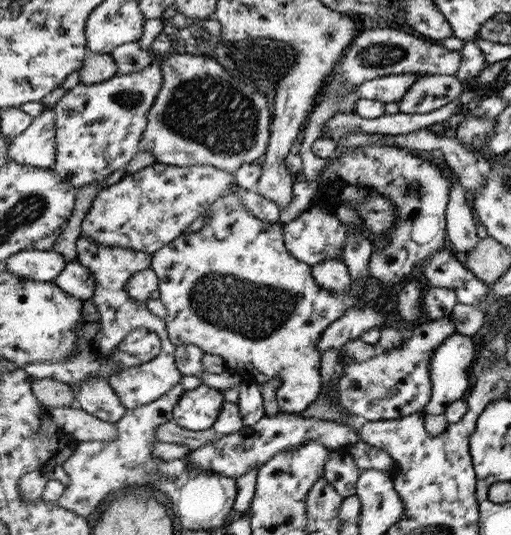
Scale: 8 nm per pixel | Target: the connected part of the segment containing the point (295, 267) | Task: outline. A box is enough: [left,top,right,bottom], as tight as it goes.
[152,182,360,414]

